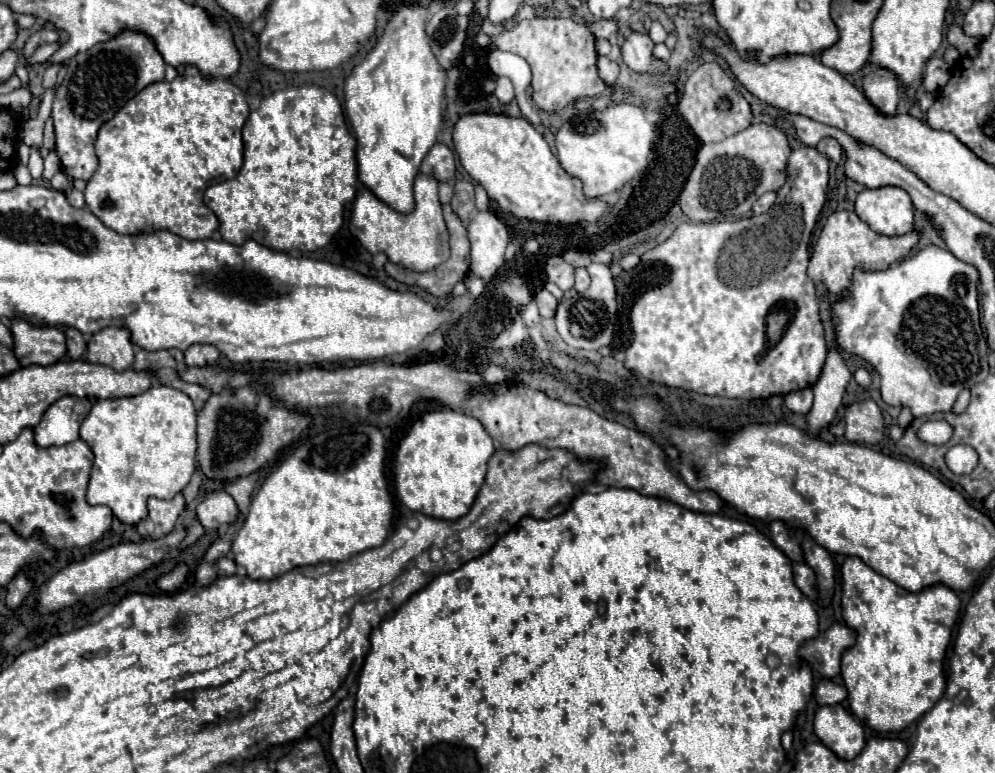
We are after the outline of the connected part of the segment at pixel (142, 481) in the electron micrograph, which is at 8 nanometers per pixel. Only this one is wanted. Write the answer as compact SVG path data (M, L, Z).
M152 384L138 396L96 400L80 426L80 438L94 452L88 502L108 506L124 524L138 524L146 518L146 500L150 496L172 500L190 482L196 470L196 408L188 394L164 384Z

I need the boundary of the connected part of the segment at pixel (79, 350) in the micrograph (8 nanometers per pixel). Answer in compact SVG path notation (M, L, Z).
M66 328L66 346L68 346L68 356L72 360L80 360L82 354L86 352L84 336L76 328Z

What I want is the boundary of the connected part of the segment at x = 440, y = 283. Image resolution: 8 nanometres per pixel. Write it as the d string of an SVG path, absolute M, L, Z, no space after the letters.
M444 204L444 220L448 226L448 234L450 234L450 258L436 266L432 272L412 272L406 270L398 264L386 262L384 270L398 282L410 284L410 286L418 286L428 290L434 296L448 296L454 288L456 282L464 280L468 268L470 268L470 242L466 238L466 228L460 222L460 218L452 212L450 204Z

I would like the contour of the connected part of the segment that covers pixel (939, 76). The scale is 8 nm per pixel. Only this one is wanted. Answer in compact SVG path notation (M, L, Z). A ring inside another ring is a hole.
M930 58L926 62L926 76L924 76L924 90L940 92L950 78L950 66L942 58Z

